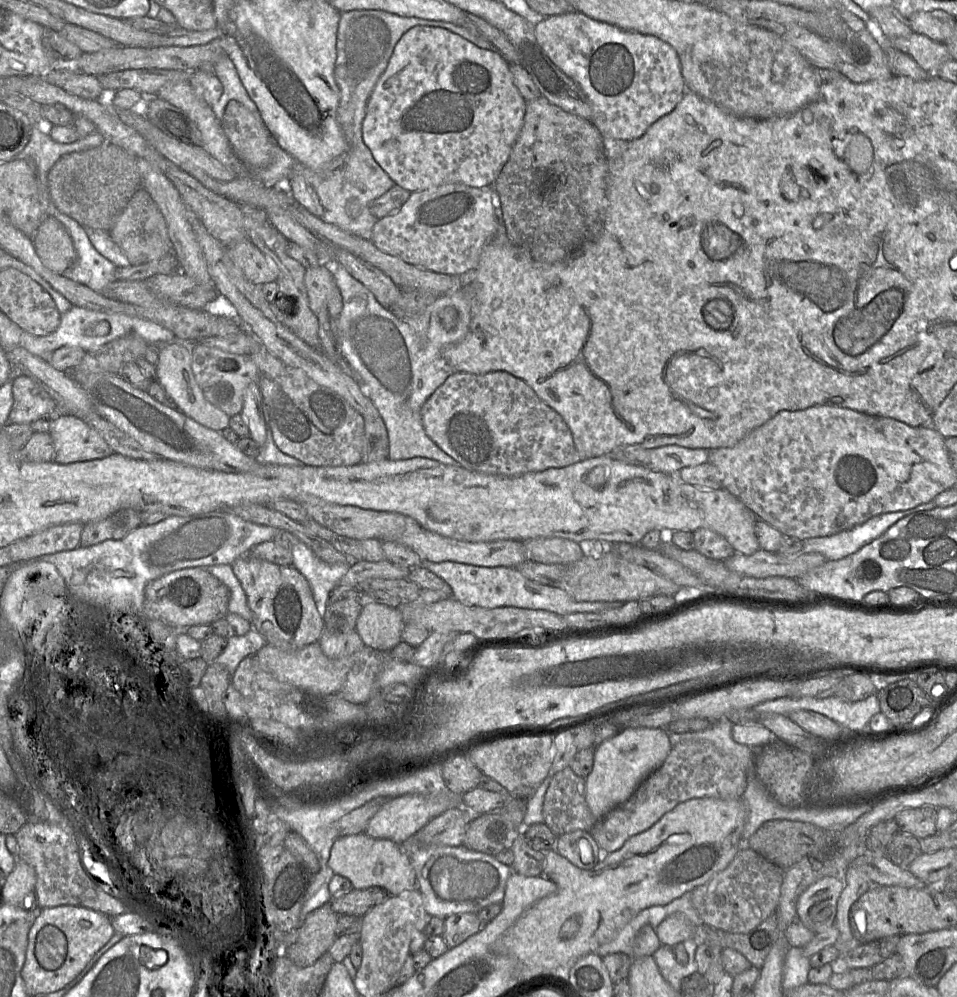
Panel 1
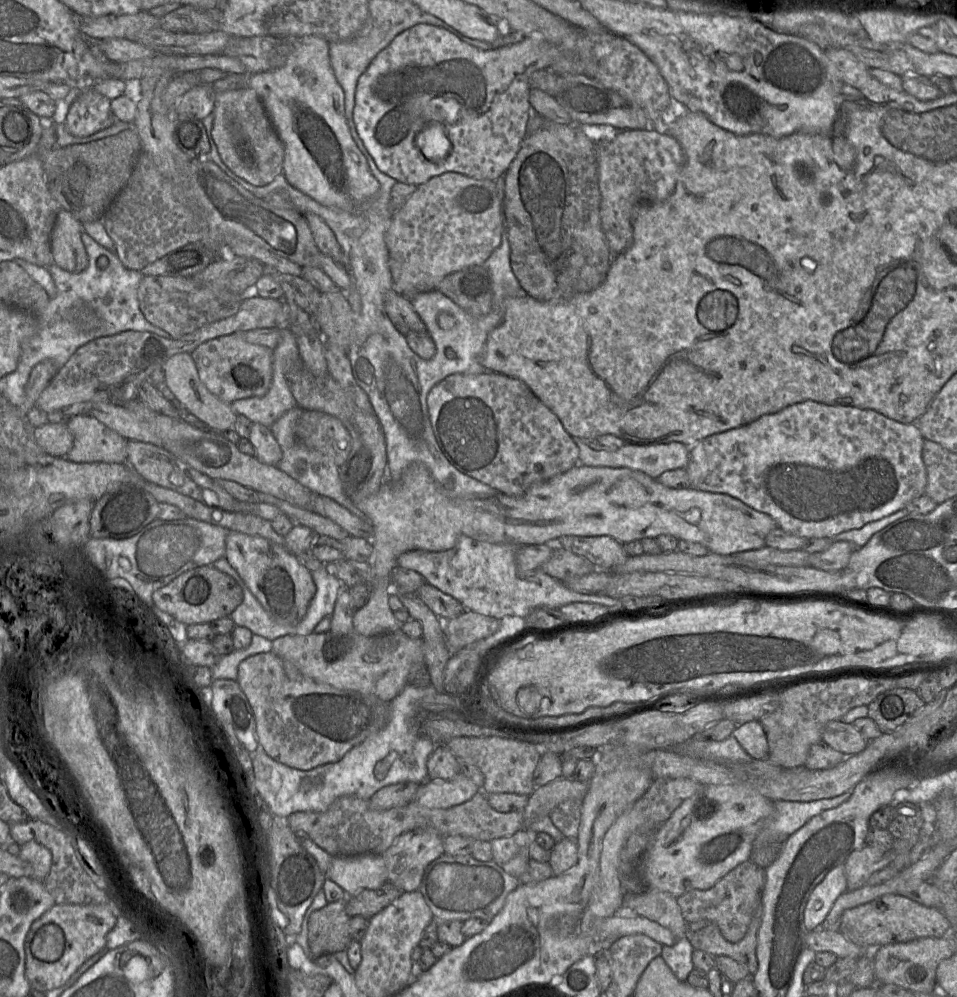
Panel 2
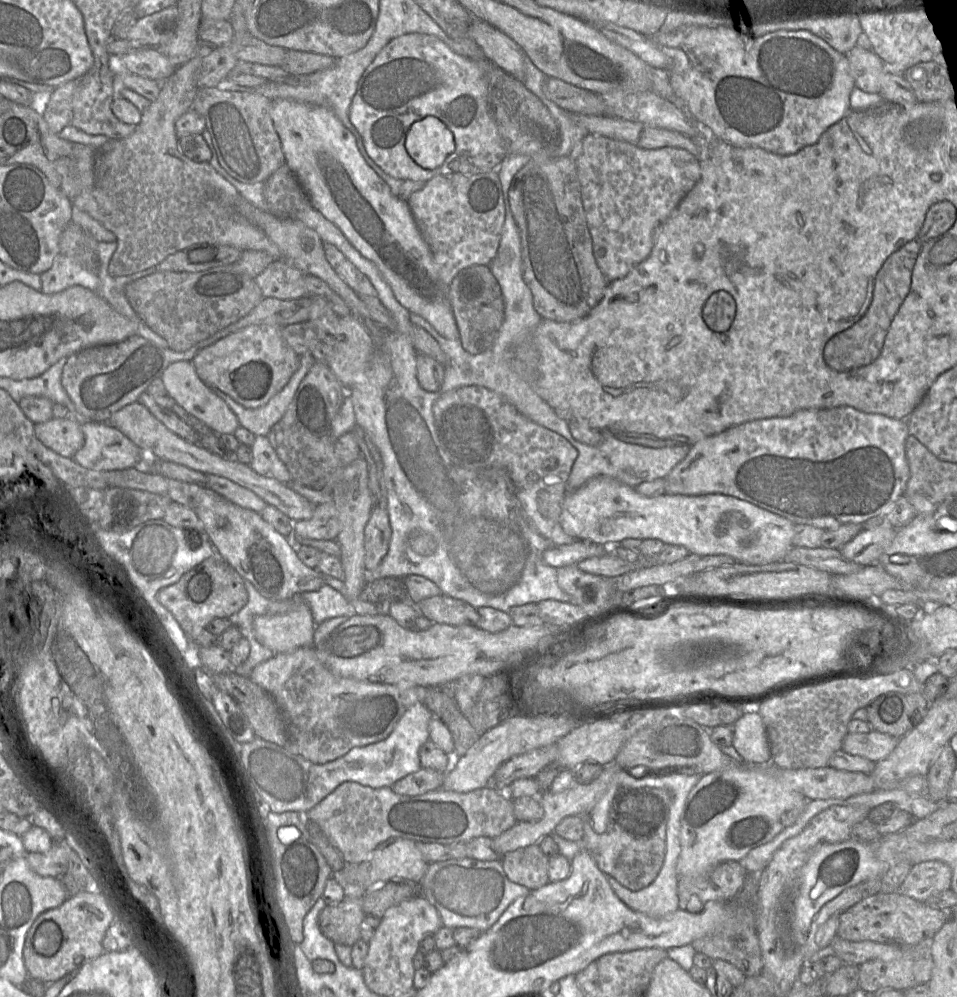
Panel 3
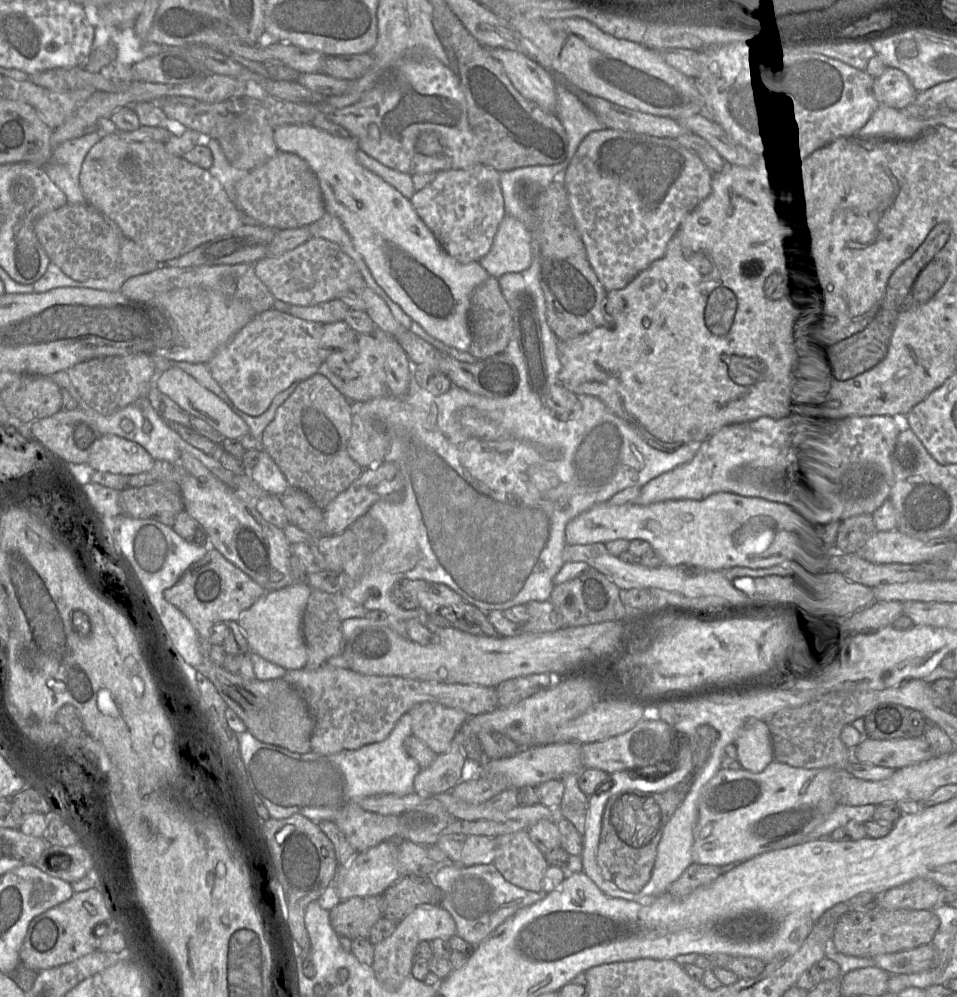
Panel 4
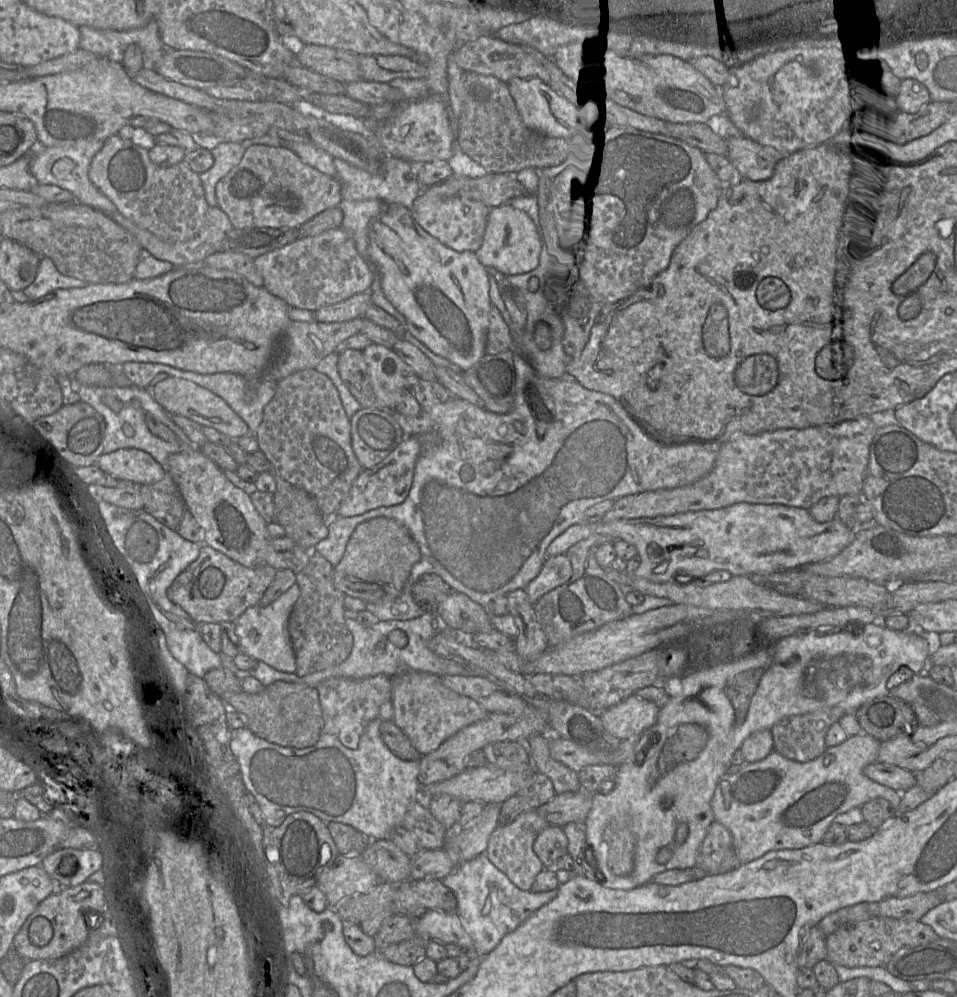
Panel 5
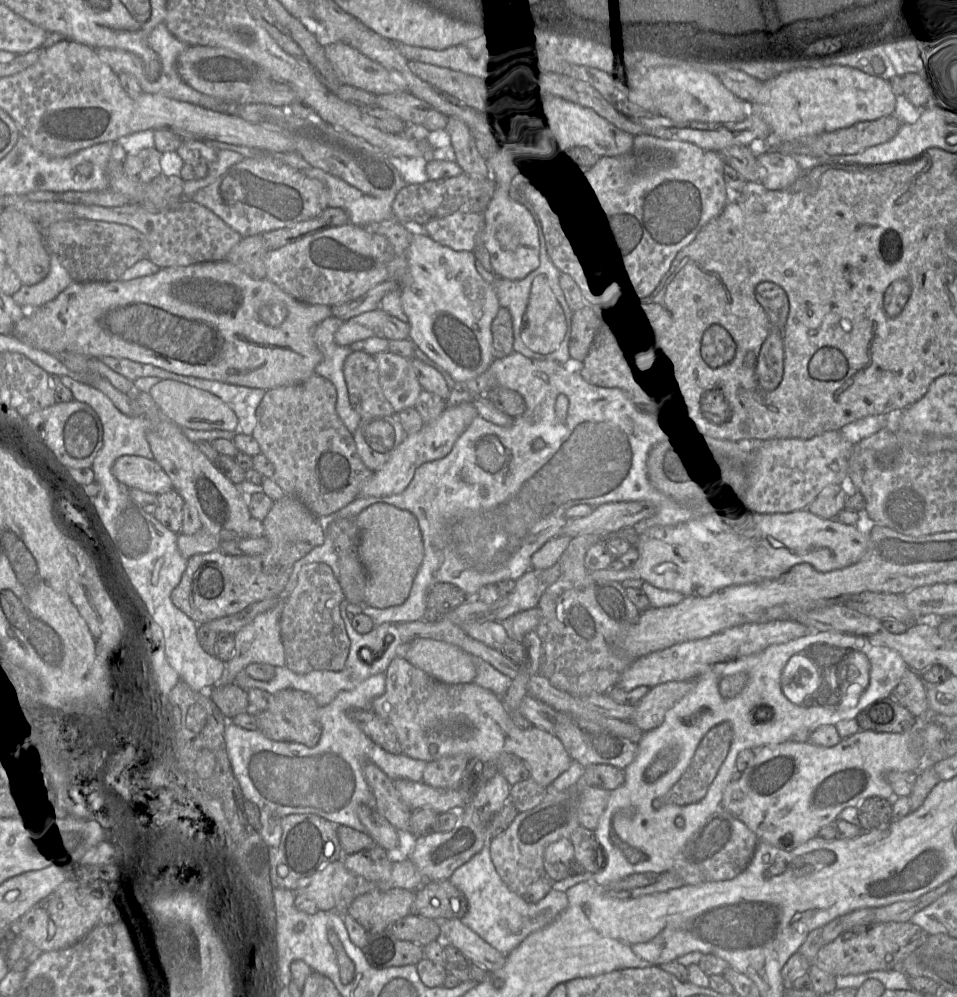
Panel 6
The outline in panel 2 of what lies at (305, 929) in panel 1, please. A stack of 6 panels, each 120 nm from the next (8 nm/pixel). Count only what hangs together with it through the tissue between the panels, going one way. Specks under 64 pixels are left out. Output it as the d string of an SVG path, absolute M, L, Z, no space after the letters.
M346 898L327 903L315 910L308 920L308 943L312 960L324 954L335 954L348 949L352 938L350 916L346 912Z

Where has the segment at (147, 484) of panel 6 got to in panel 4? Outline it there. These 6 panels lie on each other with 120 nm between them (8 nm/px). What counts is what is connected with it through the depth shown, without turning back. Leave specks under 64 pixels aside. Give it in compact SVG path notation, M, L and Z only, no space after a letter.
M106 434L95 442L87 464L96 471L131 476L152 469L155 460L138 443Z

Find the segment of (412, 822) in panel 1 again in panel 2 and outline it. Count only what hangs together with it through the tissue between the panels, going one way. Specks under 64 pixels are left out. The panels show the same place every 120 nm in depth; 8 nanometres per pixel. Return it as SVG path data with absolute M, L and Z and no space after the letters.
M458 773L449 780L428 780L420 785L413 800L431 809L447 809L470 800L478 791L472 780Z

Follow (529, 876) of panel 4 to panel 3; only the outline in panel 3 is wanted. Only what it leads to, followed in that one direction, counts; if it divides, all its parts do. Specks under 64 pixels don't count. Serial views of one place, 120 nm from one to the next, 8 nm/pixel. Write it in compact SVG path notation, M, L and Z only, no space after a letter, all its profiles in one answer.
M537 843L516 849L501 856L507 877L530 890L538 889L549 881L548 857Z

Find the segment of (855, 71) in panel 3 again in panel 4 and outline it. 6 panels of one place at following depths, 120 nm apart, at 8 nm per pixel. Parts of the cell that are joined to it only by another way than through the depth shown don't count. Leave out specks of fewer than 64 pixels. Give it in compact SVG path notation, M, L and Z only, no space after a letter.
M886 67L883 73L874 79L873 93L879 105L905 110L915 99L917 91L905 73L893 67Z

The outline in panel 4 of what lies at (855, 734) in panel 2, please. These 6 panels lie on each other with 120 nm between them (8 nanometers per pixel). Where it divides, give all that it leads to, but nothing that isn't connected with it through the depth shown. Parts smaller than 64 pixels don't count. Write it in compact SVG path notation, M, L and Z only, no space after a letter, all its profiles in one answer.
M864 737L852 749L852 758L897 770L935 757L928 742L917 738L878 740Z

